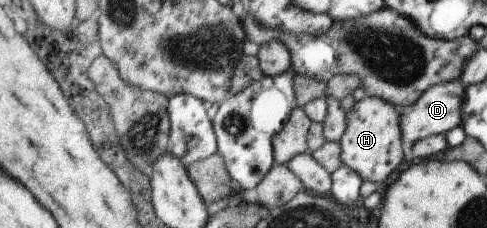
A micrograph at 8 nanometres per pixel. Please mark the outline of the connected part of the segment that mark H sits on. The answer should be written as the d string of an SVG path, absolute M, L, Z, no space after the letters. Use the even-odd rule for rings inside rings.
M365 95L355 102L348 110L346 128L339 140L342 165L356 172L362 182L374 182L380 188L380 183L388 178L404 156L400 144L401 122L402 114L398 114L394 104L382 100L382 97Z

